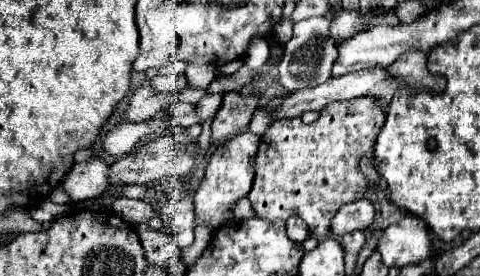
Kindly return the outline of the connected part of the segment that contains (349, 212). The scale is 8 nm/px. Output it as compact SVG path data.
M356 200L344 204L332 220L332 232L344 236L348 232L366 230L374 222L374 204L370 200Z

